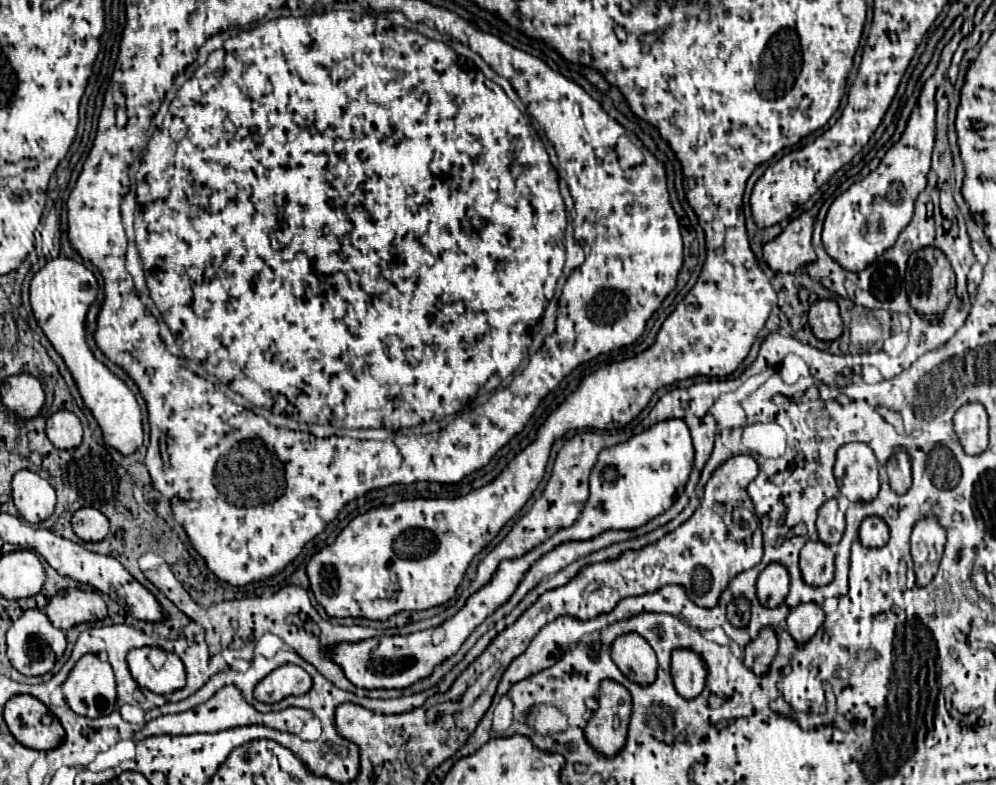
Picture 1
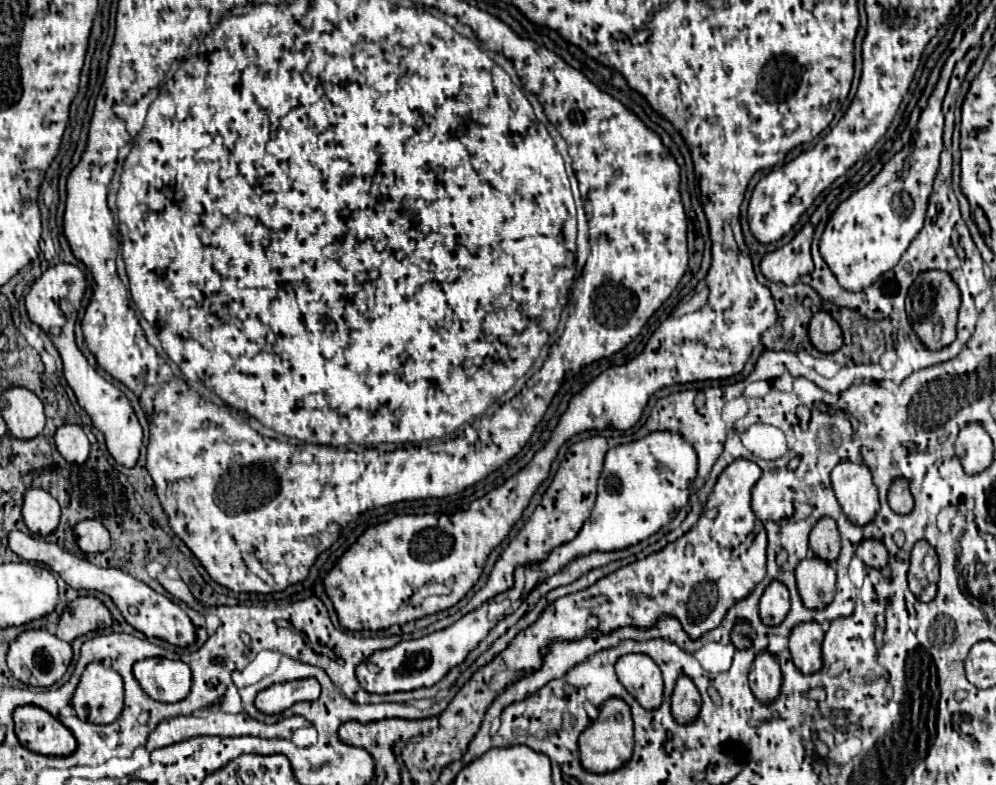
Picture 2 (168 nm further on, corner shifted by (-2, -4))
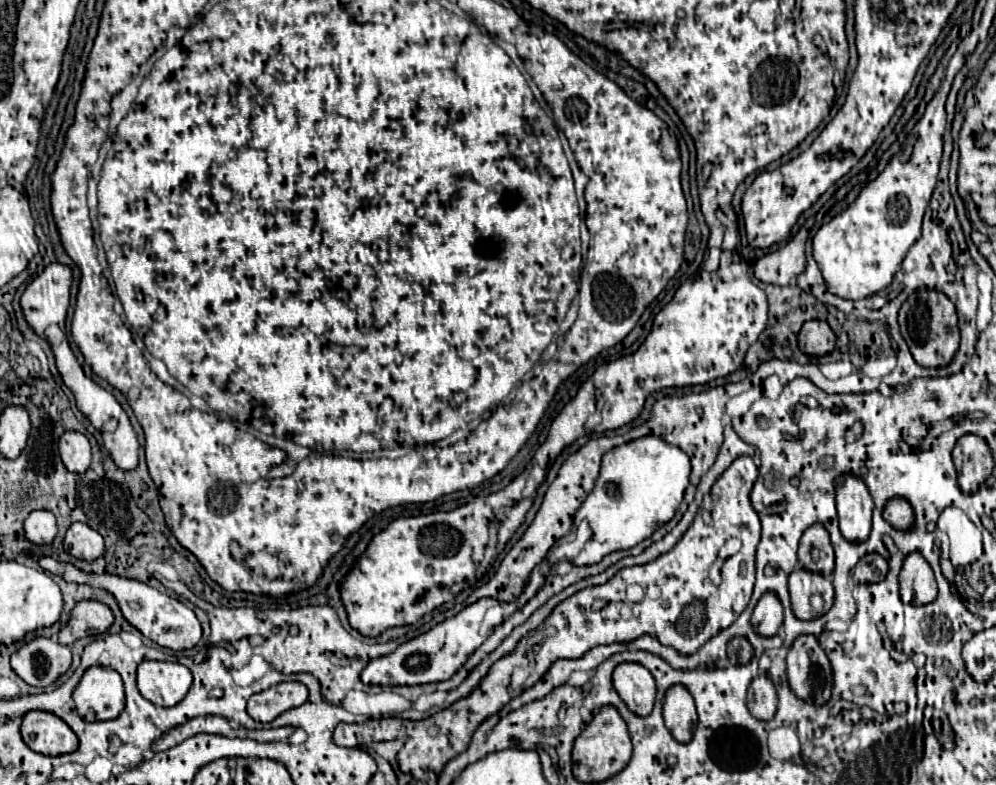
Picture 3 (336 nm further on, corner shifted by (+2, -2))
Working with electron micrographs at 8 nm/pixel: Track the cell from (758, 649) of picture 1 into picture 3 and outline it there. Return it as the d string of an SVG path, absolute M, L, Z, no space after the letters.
M756 676L748 692L748 710L758 720L772 720L776 714L778 696L772 680L768 676Z

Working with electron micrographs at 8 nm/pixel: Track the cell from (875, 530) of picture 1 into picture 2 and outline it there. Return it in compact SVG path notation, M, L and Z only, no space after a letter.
M874 538L862 540L858 550L856 550L856 556L860 556L862 562L872 566L872 568L884 568L886 562L888 562L886 546L880 540L874 540Z

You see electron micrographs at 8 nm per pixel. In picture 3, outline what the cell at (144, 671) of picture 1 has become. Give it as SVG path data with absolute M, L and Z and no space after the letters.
M146 660L138 666L138 690L156 706L176 706L192 686L192 672L178 662Z

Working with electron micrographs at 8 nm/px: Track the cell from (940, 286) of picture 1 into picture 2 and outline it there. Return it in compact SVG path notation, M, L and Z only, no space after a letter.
M924 270L916 276L908 290L908 298L912 304L912 310L908 310L908 320L918 334L918 338L924 342L930 350L940 350L954 342L956 338L956 316L960 308L960 290L952 282L952 276L942 270Z

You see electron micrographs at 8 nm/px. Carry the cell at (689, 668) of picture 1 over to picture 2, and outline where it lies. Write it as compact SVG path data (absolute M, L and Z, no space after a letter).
M682 674L676 680L674 694L672 694L672 714L674 714L674 718L680 724L690 722L698 716L700 706L702 706L702 698L700 698L700 692L698 692L696 684L688 676Z

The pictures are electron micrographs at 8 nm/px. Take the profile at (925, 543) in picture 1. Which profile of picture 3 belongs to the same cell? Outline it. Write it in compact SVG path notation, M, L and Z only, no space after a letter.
M912 552L900 570L900 598L910 604L922 606L936 600L936 580L930 564L922 558L920 552Z

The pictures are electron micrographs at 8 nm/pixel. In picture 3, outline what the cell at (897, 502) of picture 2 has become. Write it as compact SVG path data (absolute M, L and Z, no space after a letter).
M892 498L884 508L884 520L894 526L896 530L910 530L914 526L914 512L912 506L902 498Z

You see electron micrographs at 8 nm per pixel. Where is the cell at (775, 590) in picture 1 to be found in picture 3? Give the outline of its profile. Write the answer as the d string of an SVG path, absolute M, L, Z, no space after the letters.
M768 592L758 600L758 604L752 612L750 624L752 624L754 632L760 636L770 638L770 636L778 634L778 628L782 626L782 604L776 594Z

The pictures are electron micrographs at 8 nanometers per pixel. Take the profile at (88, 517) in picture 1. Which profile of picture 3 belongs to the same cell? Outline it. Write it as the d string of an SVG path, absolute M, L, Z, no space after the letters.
M74 522L66 532L64 550L78 560L92 562L104 554L104 538L88 524Z

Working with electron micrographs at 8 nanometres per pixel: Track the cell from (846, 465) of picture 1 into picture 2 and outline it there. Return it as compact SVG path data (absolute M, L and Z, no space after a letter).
M840 462L832 470L832 488L844 514L854 524L868 524L880 510L872 472L864 464Z

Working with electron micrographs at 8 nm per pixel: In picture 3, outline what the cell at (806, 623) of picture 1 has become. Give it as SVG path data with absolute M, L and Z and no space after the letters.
M814 636L794 640L788 658L788 684L792 692L810 704L824 706L832 694L832 668Z

